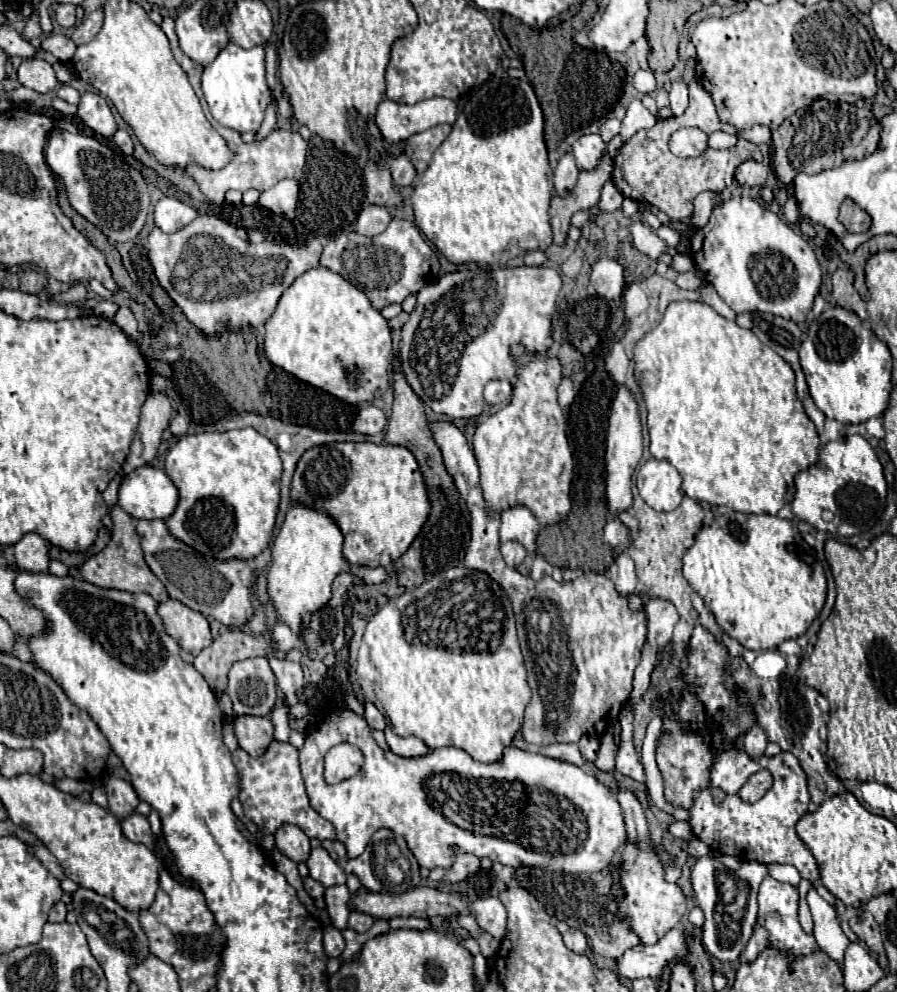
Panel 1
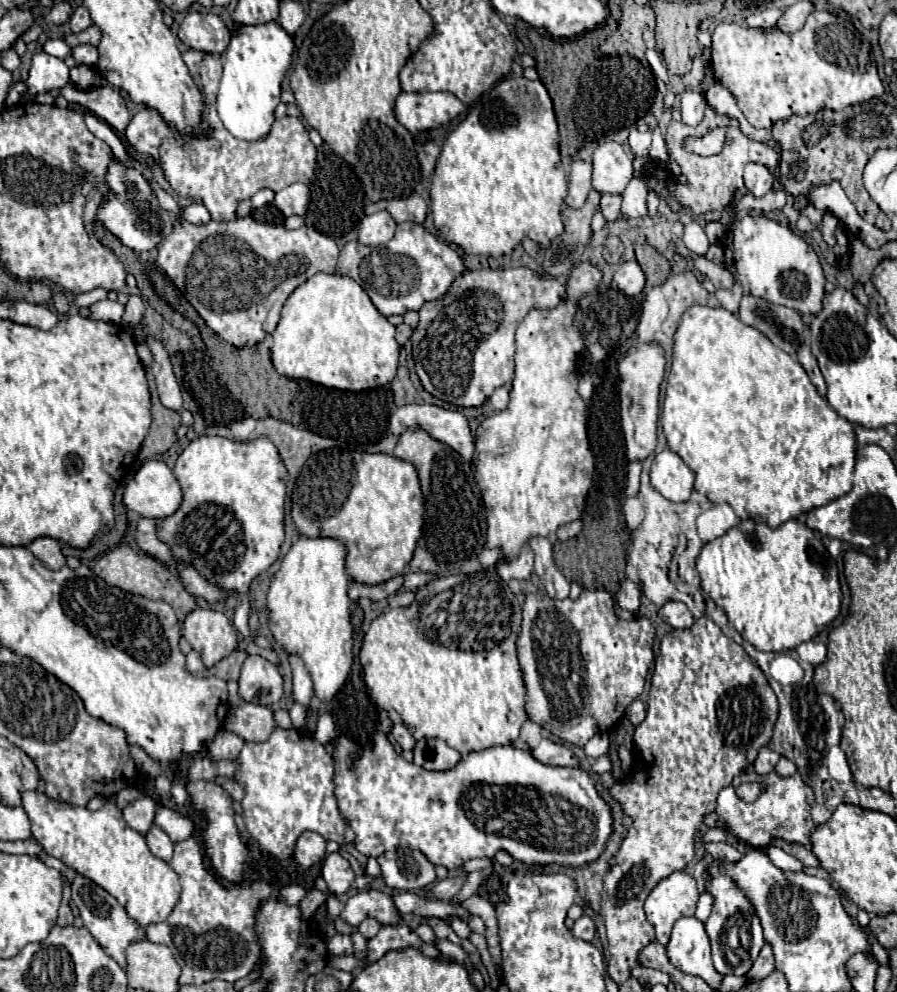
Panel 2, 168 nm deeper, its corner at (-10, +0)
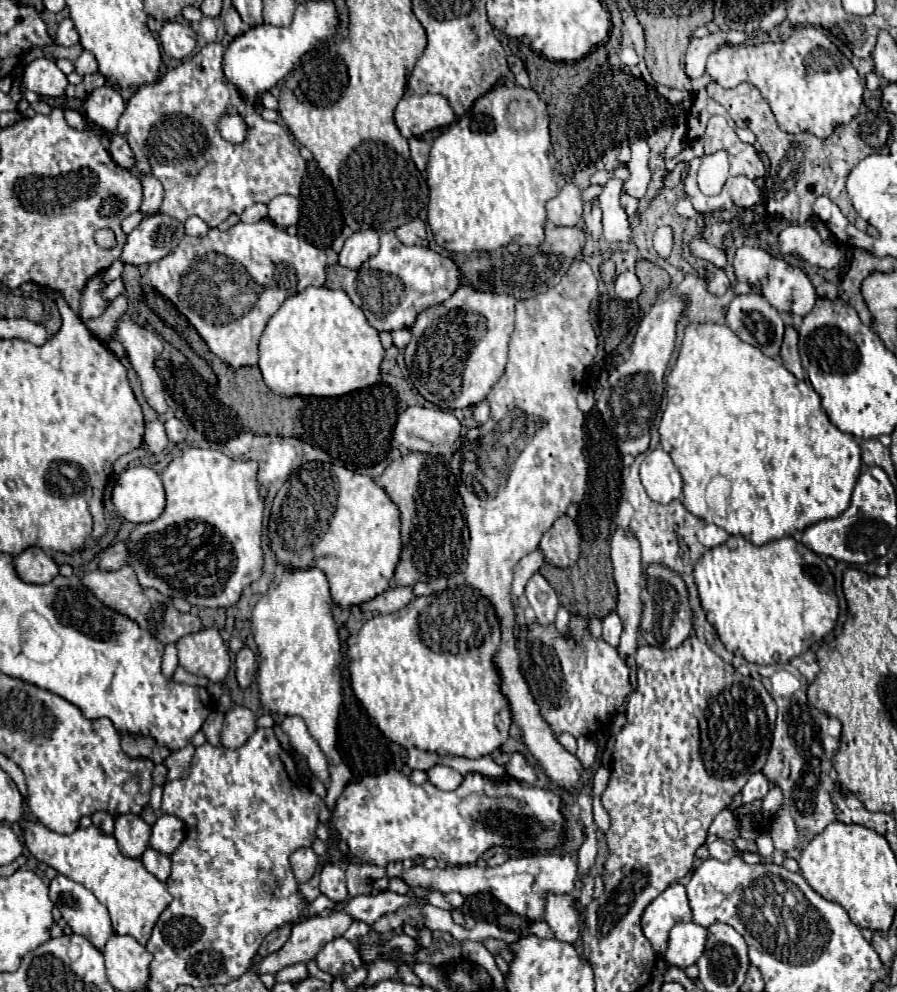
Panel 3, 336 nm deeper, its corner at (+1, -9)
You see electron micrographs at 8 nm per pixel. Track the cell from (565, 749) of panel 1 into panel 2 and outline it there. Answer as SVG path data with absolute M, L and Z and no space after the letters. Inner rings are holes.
M543 738L539 746L531 750L531 756L547 766L577 766L577 758L569 748L555 744L547 738Z

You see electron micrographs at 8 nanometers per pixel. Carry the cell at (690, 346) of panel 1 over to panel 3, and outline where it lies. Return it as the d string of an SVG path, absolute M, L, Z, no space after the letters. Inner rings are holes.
M700 323L700 325L688 325L684 329L684 339L682 339L682 347L680 347L676 365L672 367L670 375L666 377L666 395L668 395L668 407L666 407L666 411L662 415L662 421L660 421L660 427L658 427L660 445L672 457L674 465L678 467L678 471L680 471L680 475L684 479L684 505L696 517L704 519L706 523L716 523L718 527L722 527L730 535L742 535L744 539L752 541L754 545L764 545L768 541L774 541L774 539L786 537L786 535L794 535L796 531L804 531L808 525L814 525L816 521L838 517L848 507L848 501L850 501L856 477L860 475L860 469L862 469L858 441L852 435L842 433L838 427L834 427L830 423L828 415L820 407L818 395L812 393L804 381L796 379L778 359L770 359L760 349L740 341L730 331L728 325ZM714 475L724 475L732 483L732 491L730 491L730 497L728 497L728 517L724 517L724 519L714 515L714 511L708 507L708 503L704 499L706 483Z

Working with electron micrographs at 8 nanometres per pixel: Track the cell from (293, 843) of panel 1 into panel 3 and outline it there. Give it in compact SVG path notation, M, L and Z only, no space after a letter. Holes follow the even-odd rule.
M300 847L290 855L290 865L292 865L296 881L304 883L314 875L318 867L318 857L310 847Z

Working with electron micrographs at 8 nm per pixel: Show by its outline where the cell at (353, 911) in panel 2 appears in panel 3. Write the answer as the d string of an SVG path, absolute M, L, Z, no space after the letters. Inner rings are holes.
M332 911L332 915L322 917L316 915L312 919L300 921L294 925L288 943L278 951L260 961L260 965L252 967L256 973L278 973L282 967L292 963L306 963L322 949L324 943L342 937L346 929L352 925L354 917L344 911Z

